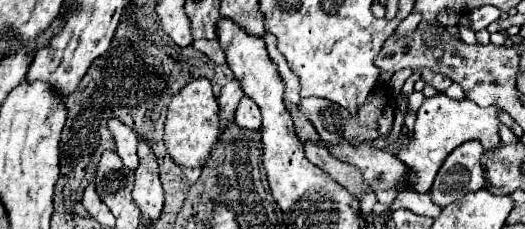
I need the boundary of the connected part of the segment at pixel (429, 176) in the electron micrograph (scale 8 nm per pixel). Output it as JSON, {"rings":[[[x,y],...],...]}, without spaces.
{"rings":[[[445,93],[425,97],[423,105],[417,111],[417,119],[415,119],[415,127],[413,127],[413,141],[407,145],[401,145],[399,151],[395,151],[395,155],[401,161],[405,161],[409,167],[417,169],[417,191],[425,193],[433,185],[433,179],[435,179],[439,167],[443,165],[445,157],[461,143],[465,143],[469,139],[479,139],[485,145],[485,149],[499,147],[501,145],[499,113],[501,113],[501,109],[497,105],[479,107],[469,97],[465,97],[461,101],[451,99]]]}

